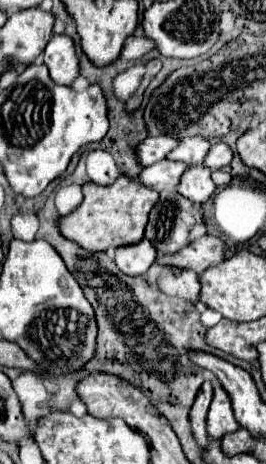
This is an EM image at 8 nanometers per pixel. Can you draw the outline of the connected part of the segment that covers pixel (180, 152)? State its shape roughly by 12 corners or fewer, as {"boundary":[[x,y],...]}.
{"boundary":[[185,137],[167,157],[199,165],[209,153],[205,137]]}

